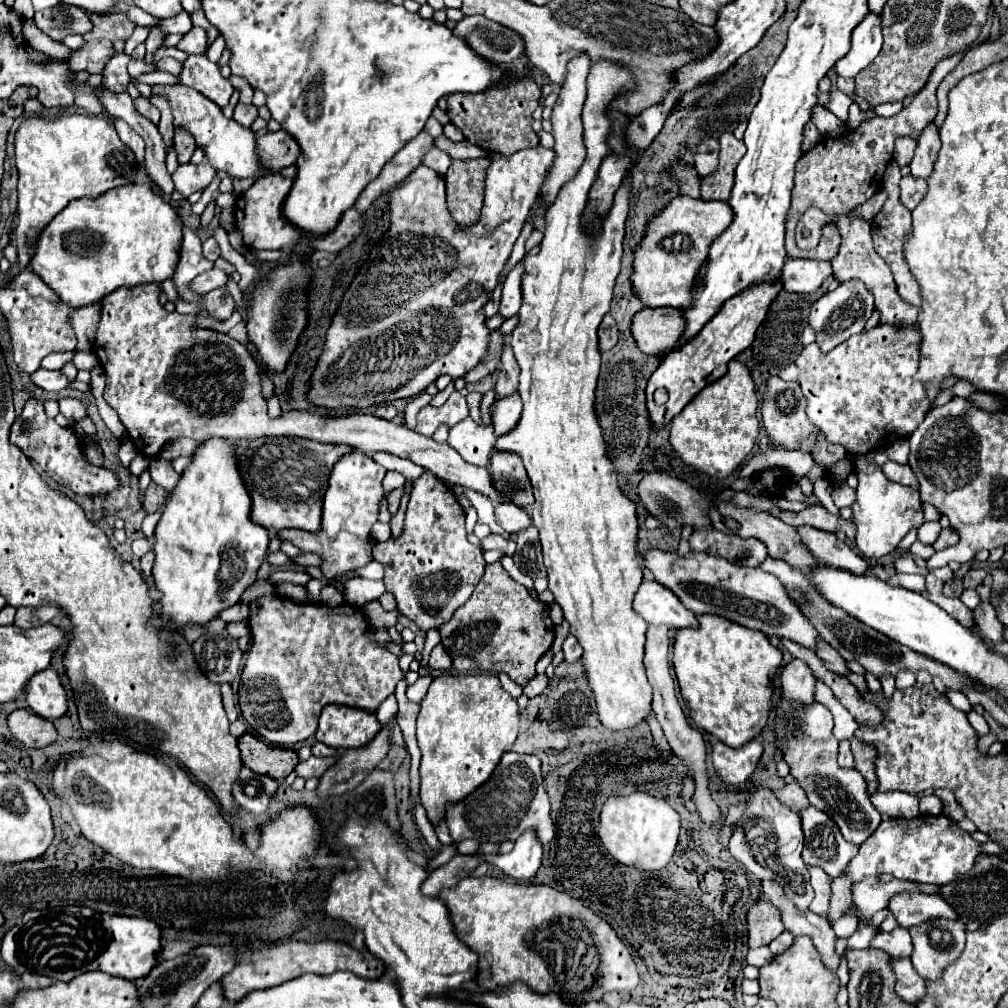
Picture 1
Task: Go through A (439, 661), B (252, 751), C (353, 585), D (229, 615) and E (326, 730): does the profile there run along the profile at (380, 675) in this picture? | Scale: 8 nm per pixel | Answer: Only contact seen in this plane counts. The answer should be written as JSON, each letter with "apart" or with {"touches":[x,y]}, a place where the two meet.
{"A":"apart","B":{"touches":[271,743]},"C":{"touches":[352,604]},"D":{"touches":[249,611]},"E":{"touches":[343,704]}}

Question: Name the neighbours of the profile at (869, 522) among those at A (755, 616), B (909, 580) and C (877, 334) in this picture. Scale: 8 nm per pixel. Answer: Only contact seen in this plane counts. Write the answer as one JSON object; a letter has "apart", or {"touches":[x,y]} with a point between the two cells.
{"A":"apart","B":"apart","C":{"touches":[858,453]}}

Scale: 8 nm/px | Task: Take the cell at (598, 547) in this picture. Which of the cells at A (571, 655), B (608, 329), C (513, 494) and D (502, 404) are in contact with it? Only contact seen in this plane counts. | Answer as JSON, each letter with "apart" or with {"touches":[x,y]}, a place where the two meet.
{"A":{"touches":[578,643]},"B":{"touches":[597,332]},"C":{"touches":[523,468]},"D":{"touches":[518,418]}}

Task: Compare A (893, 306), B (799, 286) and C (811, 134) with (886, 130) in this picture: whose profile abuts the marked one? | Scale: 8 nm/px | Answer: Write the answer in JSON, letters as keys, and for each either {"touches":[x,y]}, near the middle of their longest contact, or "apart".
{"A":{"touches":[838,231]},"B":{"touches":[809,258]},"C":{"touches":[815,145]}}

